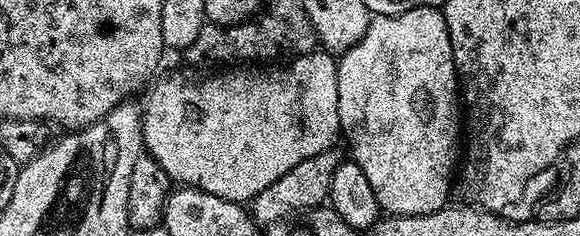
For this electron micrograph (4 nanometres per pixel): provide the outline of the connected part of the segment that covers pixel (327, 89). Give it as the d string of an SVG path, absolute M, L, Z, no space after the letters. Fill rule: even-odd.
M315 49L308 55L297 56L287 67L274 65L271 71L246 71L250 69L218 69L214 76L206 75L170 75L162 79L150 91L150 96L144 102L142 112L142 141L145 154L151 155L168 173L168 177L175 184L187 187L197 187L204 193L212 193L221 199L227 199L233 203L245 204L255 199L260 192L268 189L272 181L284 177L292 165L300 165L308 157L312 157L321 151L331 150L335 146L334 138L339 138L340 128L338 126L338 65L335 56L325 49Z

